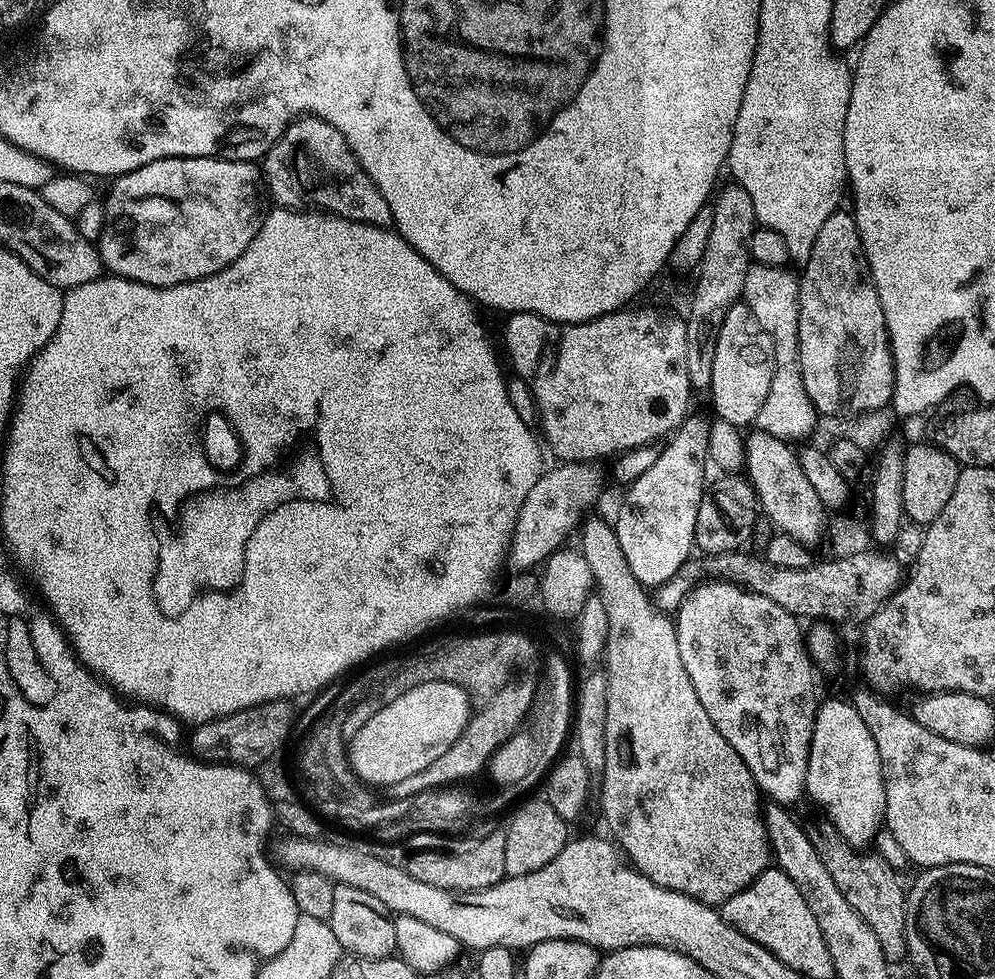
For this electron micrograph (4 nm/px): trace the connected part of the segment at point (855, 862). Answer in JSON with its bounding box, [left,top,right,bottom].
[807,818,908,962]

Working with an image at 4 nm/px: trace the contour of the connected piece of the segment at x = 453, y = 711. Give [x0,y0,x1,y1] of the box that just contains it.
[346,681,474,786]

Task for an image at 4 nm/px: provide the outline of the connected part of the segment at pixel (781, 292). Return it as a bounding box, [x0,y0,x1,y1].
[742,264,818,440]

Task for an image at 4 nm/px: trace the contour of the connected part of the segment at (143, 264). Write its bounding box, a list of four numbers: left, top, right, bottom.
[98,156,262,288]

